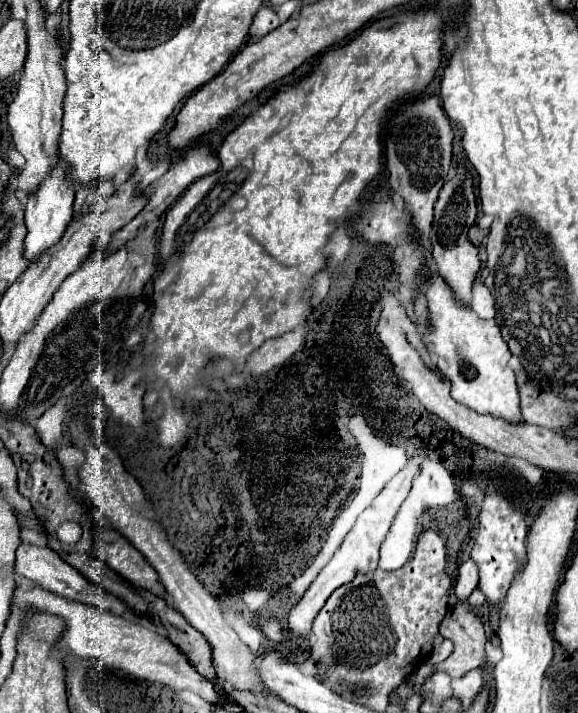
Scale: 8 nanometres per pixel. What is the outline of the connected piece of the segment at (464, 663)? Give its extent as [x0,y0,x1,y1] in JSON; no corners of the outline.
[409,604,486,688]

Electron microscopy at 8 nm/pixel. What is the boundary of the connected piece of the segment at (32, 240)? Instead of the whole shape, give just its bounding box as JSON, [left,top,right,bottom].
[24,162,74,264]

